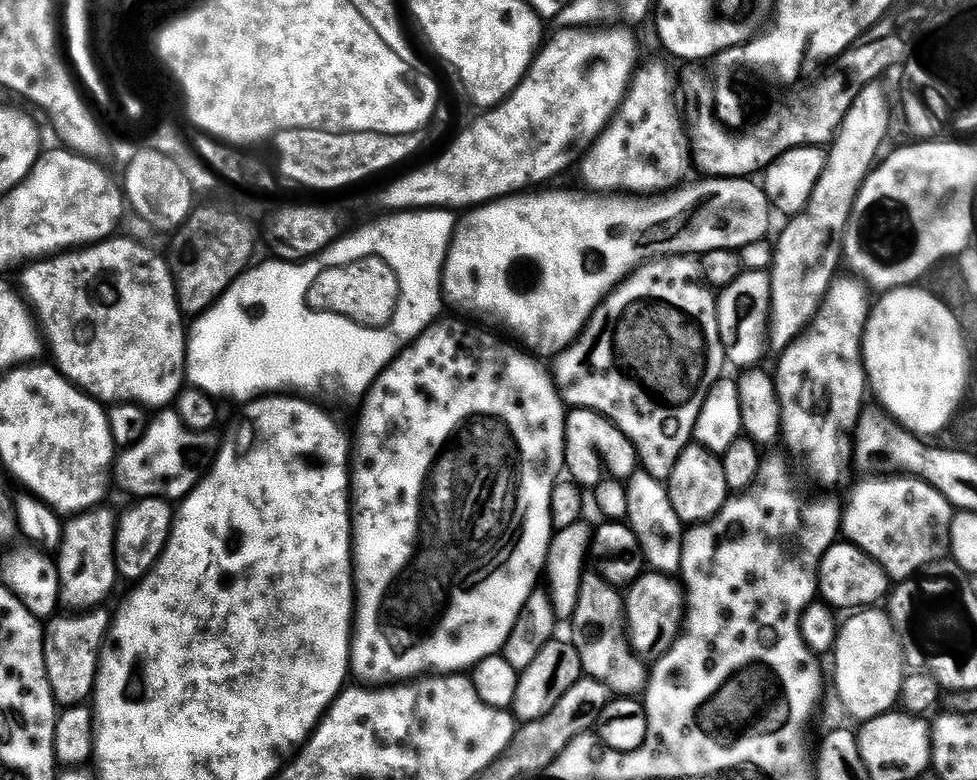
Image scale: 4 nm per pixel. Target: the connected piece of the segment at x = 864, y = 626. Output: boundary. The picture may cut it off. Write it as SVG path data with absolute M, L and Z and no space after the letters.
M860 610L838 628L834 657L836 656L836 692L840 695L840 704L856 719L856 722L873 720L884 716L897 707L906 675L906 652L892 626L892 616L887 611Z

